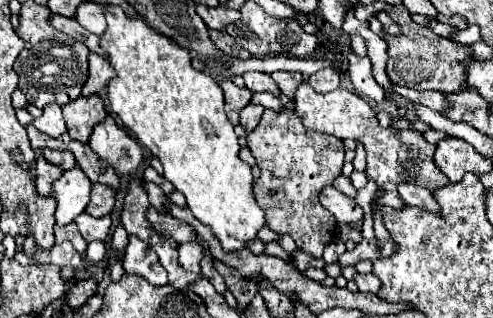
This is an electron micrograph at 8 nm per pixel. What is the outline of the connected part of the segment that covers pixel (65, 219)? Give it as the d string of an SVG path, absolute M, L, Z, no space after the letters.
M74 167L66 171L56 183L52 195L56 197L56 223L58 225L68 225L78 217L88 201L90 201L90 191L92 191L92 181L86 177L86 173L80 167Z

